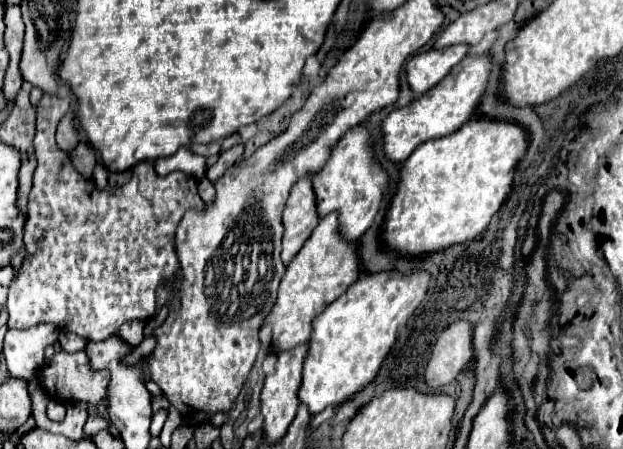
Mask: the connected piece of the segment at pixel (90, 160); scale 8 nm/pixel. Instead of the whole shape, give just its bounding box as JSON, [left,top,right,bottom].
[70,143,96,177]

